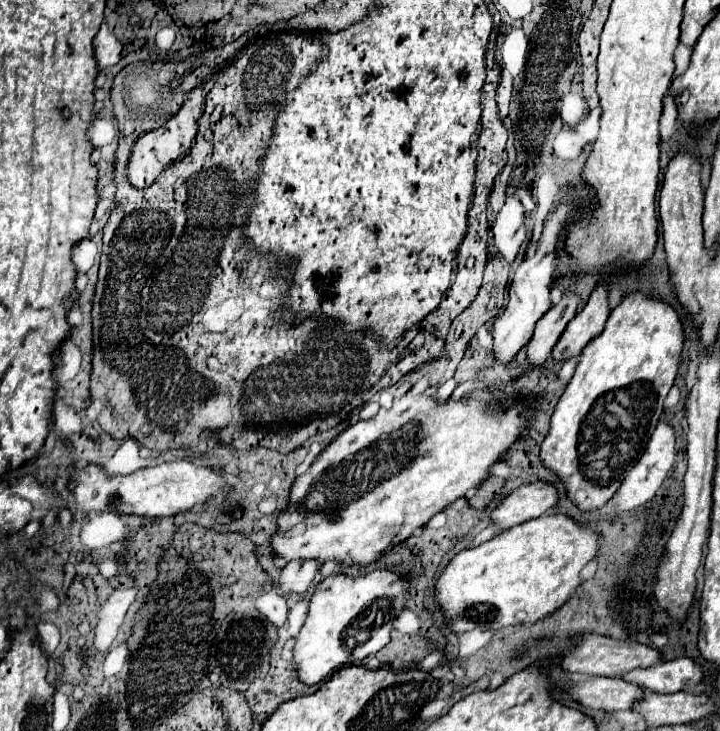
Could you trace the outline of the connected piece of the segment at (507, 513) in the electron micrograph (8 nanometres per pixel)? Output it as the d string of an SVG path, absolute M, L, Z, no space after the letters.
M535 481L531 485L517 487L503 503L491 513L491 521L509 529L529 519L541 517L559 501L557 487L547 481Z

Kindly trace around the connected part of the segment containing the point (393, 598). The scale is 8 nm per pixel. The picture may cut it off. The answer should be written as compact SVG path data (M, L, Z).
M373 569L371 573L351 577L351 575L329 575L323 579L309 603L309 617L295 637L297 643L293 647L293 661L297 663L297 675L303 683L313 685L323 681L329 673L341 669L343 665L351 665L355 661L363 661L369 655L375 655L391 641L393 619L405 609L405 601L409 595L409 575L395 573L391 569Z

